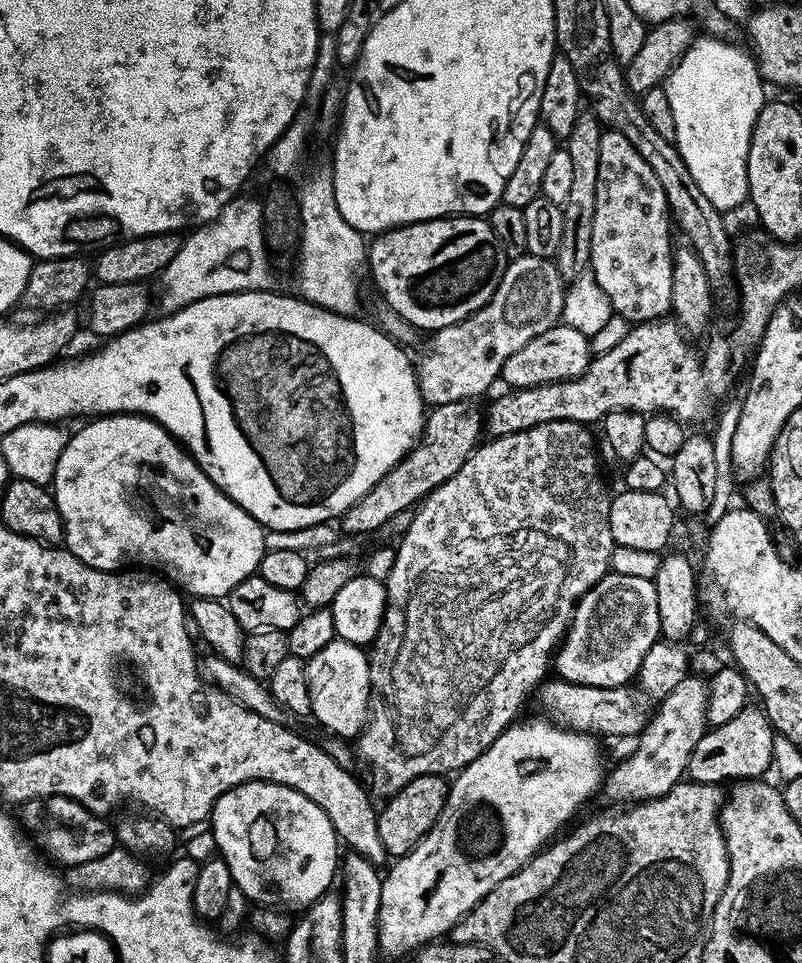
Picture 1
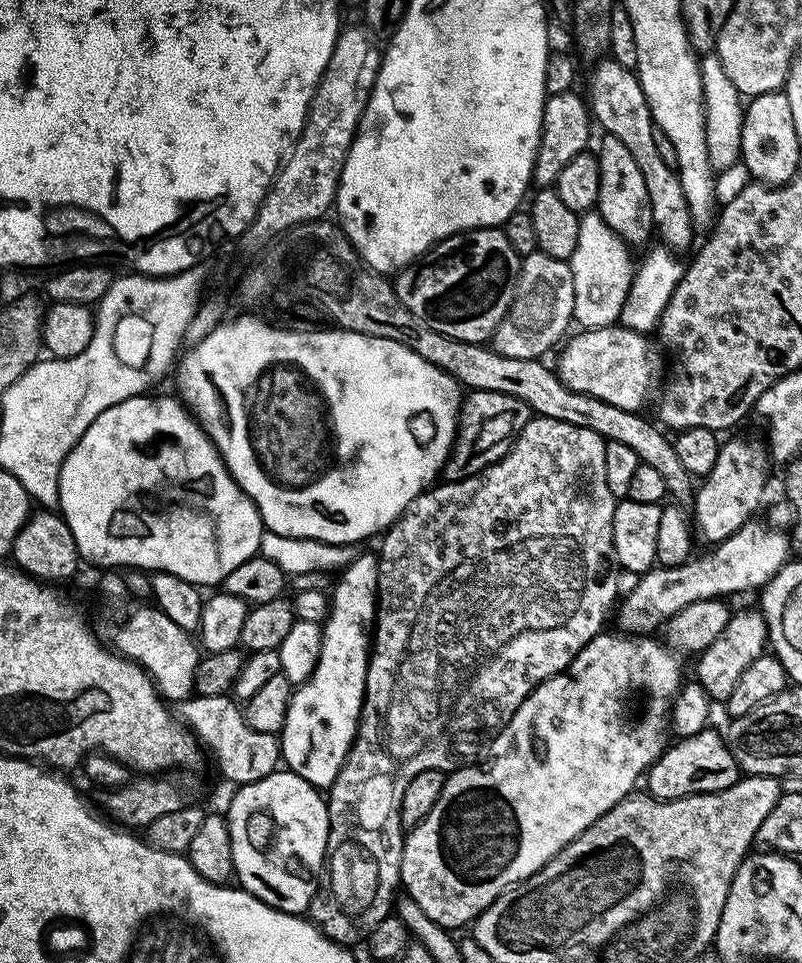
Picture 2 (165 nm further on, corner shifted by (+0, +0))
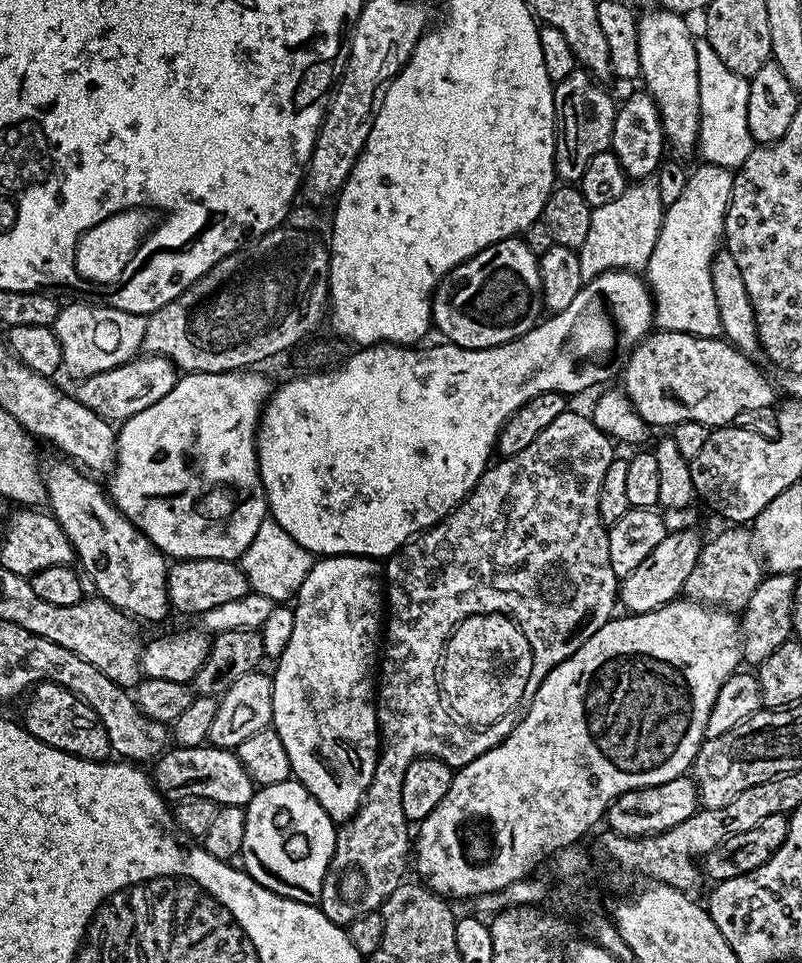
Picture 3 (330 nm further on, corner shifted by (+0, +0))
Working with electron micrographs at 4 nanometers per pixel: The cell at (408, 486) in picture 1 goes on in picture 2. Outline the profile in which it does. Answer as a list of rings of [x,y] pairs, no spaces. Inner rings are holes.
[[[469,391],[460,406],[460,419],[456,421],[456,441],[442,469],[445,481],[465,480],[498,462],[512,449],[512,442],[532,420],[534,413],[518,398],[497,392]]]

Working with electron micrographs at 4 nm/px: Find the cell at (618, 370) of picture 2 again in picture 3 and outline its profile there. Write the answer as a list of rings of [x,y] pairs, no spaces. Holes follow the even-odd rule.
[[[653,330],[627,353],[622,364],[622,372],[624,368],[622,391],[637,414],[648,425],[675,426],[682,422],[698,422],[710,430],[715,430],[739,421],[736,419],[743,412],[760,412],[763,408],[773,407],[772,384],[756,369],[756,364],[752,360],[755,359],[739,352],[734,345],[723,338],[695,336],[693,332]]]

